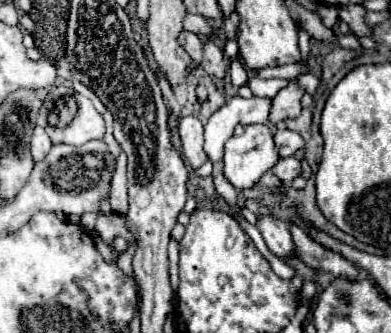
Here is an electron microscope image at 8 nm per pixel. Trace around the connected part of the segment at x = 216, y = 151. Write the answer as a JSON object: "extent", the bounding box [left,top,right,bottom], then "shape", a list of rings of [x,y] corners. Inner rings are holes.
{"extent":[204,95,270,163],"shape":[[[232,95],[226,99],[218,113],[212,113],[208,123],[204,125],[204,153],[208,161],[218,163],[224,155],[224,143],[232,137],[234,127],[238,123],[266,123],[270,113],[270,99],[250,97],[242,99],[240,95]]]}

